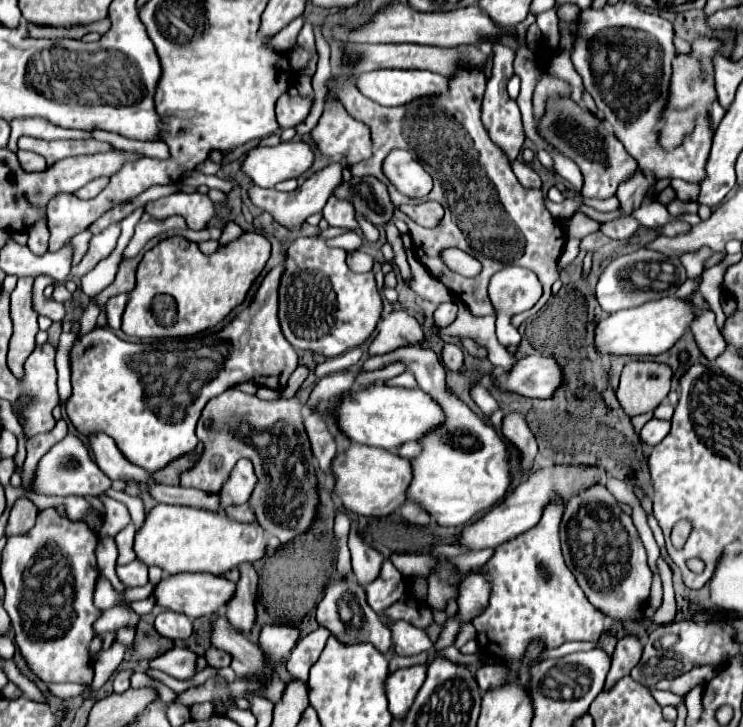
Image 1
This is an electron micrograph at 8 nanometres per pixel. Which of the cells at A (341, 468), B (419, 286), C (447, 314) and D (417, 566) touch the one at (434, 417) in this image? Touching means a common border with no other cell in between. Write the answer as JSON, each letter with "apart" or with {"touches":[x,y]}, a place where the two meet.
{"A":{"touches":[373,446]},"B":"apart","C":"apart","D":"apart"}

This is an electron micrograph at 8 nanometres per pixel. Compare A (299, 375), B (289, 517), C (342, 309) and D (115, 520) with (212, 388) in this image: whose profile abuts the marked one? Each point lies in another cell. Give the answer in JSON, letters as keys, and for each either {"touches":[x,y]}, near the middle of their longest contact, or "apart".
{"A":{"touches":[289,377]},"B":{"touches":[203,409]},"C":{"touches":[277,312]},"D":"apart"}

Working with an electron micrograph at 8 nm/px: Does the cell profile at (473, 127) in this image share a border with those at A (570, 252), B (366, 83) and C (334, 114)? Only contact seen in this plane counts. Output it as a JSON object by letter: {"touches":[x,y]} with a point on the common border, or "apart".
{"A":{"touches":[559,257]},"B":{"touches":[423,97]},"C":{"touches":[360,121]}}

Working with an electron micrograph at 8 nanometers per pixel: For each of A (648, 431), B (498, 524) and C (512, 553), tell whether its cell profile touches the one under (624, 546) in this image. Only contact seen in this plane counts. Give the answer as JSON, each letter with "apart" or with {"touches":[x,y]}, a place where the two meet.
{"A":"apart","B":{"touches":[583,490]},"C":{"touches":[573,574]}}

